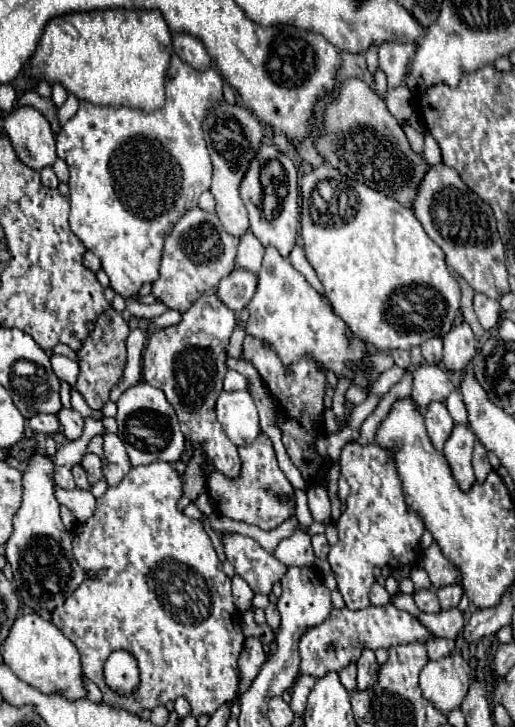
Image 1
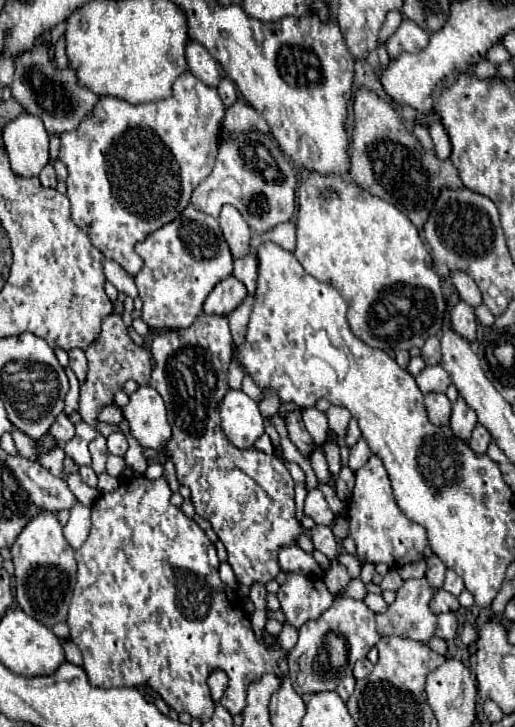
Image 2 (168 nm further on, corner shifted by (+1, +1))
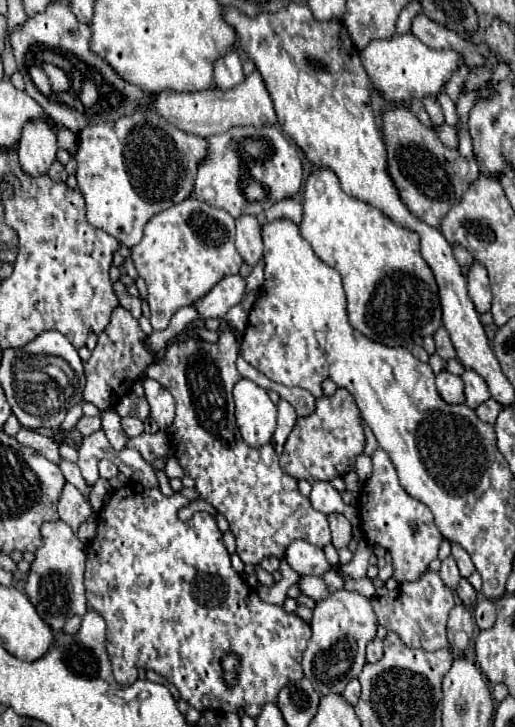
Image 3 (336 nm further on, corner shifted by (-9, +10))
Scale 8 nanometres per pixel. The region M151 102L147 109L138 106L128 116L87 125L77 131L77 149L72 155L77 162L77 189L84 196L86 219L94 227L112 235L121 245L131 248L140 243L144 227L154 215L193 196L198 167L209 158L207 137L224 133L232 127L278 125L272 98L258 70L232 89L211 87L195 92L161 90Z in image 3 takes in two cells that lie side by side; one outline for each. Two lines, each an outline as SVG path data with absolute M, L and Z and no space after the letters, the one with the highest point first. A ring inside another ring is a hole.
M258 70L252 72L249 77L245 77L240 85L232 89L222 90L211 87L195 92L161 90L151 102L149 106L156 109L156 112L166 121L176 125L177 129L182 129L185 133L191 133L197 137L207 138L211 135L218 135L232 127L278 125L272 98Z
M146 106L147 109L141 107L135 108L135 112L128 116L87 125L77 131L77 149L72 155L77 162L77 189L84 196L86 219L94 227L112 235L121 245L131 248L140 243L144 227L154 215L193 196L198 167L209 158L207 138L185 133L166 121L156 109L150 106Z

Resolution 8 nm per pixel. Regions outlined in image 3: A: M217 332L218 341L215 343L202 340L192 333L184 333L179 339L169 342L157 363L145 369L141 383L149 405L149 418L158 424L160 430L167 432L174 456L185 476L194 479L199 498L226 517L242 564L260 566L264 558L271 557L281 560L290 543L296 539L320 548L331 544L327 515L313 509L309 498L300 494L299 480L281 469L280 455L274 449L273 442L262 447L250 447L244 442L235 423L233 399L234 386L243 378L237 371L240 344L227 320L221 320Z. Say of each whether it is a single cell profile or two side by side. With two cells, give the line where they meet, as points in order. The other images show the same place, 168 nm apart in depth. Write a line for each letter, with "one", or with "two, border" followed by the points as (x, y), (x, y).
A: two, border (143, 379), (147, 377), (154, 378), (174, 399), (174, 417), (167, 427), (167, 431)

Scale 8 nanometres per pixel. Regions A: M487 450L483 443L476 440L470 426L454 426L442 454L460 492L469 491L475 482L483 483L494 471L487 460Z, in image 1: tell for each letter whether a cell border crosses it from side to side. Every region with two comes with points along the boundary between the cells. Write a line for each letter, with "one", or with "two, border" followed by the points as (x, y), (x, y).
A: two, border (476, 440), (471, 454), (471, 465), (476, 481)

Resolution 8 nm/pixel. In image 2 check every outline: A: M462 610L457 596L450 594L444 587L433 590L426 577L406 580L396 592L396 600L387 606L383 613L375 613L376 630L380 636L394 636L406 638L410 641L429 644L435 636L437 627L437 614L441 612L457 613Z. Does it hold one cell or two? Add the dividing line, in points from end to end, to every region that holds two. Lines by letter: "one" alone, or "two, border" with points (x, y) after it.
A: two, border (434, 591), (429, 605), (436, 615)

